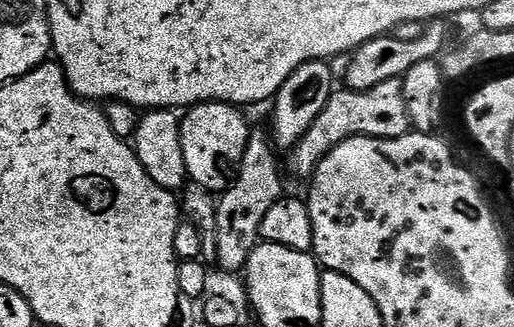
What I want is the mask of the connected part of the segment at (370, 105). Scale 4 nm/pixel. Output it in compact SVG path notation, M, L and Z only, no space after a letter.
M401 79L386 80L378 88L358 92L347 88L337 89L330 96L326 108L318 115L318 120L310 126L310 132L302 138L291 153L292 170L304 180L311 179L316 173L316 166L338 144L351 138L401 138L412 130L410 108L406 106L404 84Z

